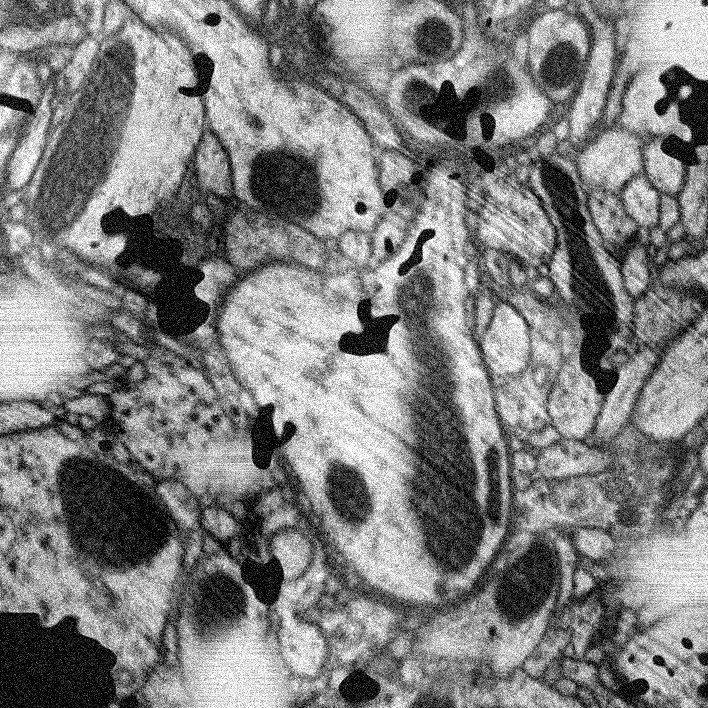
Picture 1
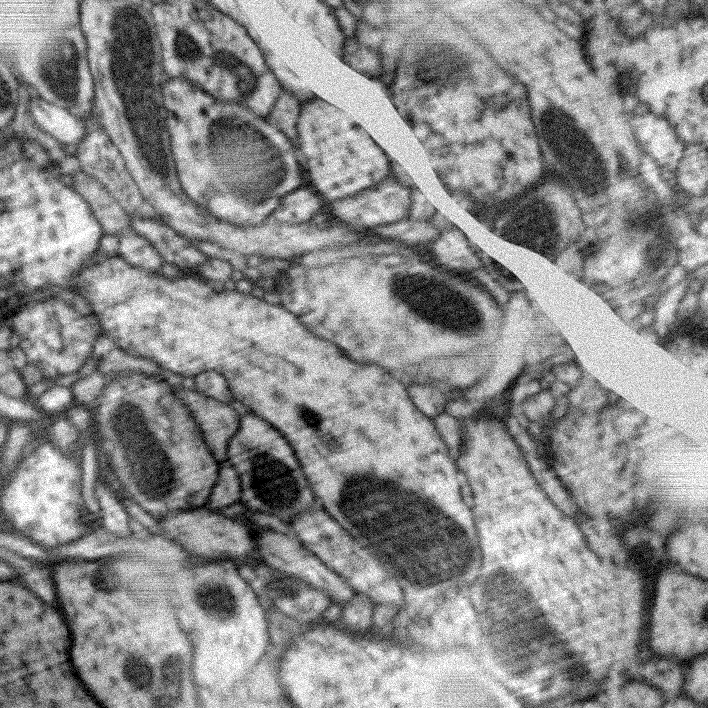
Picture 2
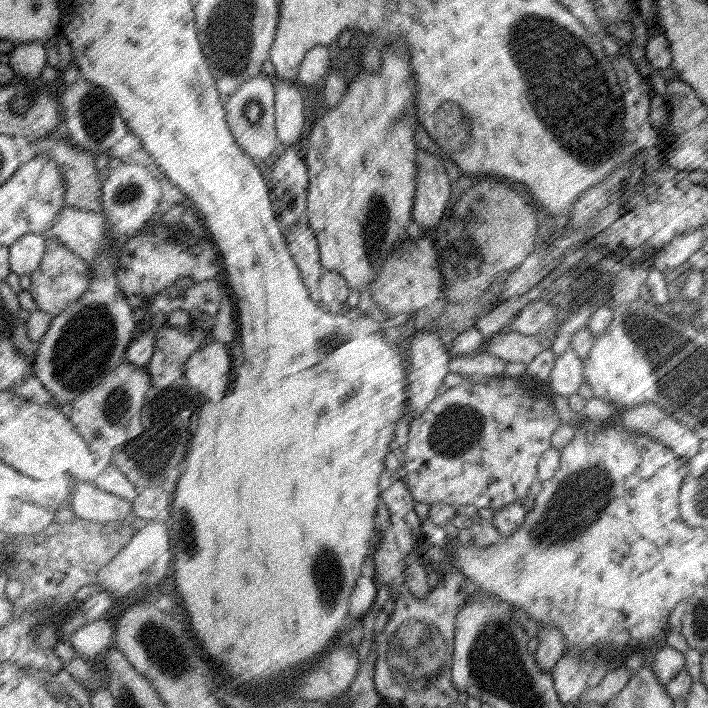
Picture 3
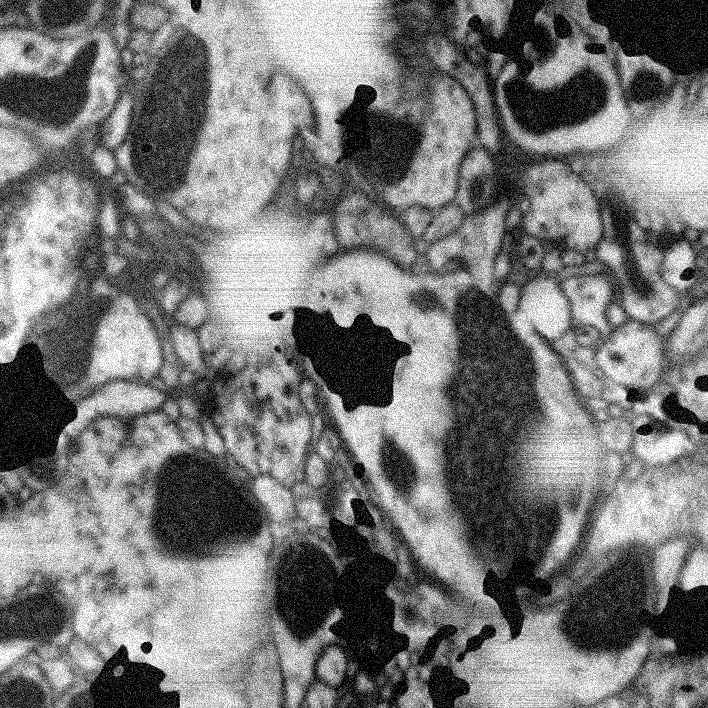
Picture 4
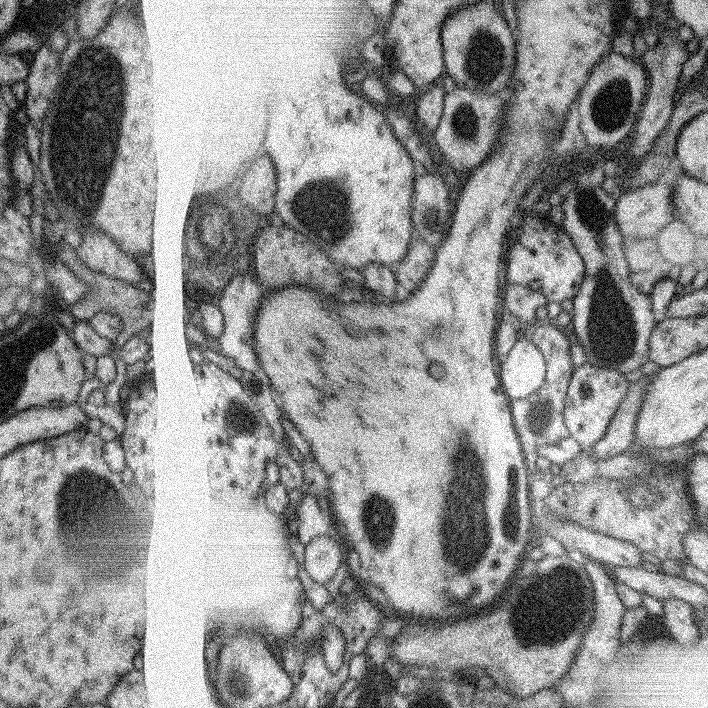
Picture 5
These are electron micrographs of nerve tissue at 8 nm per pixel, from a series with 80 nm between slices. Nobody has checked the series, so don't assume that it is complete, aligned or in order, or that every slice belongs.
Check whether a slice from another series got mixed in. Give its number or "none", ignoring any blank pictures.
2

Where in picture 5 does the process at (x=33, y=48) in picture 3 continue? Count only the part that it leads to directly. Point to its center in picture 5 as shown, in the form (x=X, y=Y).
(x=664, y=64)

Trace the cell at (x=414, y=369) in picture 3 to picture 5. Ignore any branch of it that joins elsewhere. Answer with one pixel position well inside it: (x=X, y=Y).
(x=238, y=306)

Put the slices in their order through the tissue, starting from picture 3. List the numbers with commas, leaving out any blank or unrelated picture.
3, 5, 1, 4

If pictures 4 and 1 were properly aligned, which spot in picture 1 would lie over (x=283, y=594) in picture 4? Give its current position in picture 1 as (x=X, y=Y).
(x=187, y=617)

